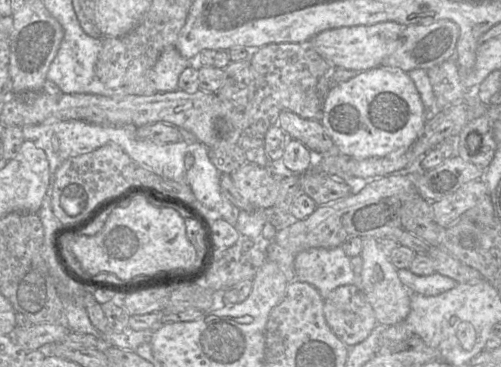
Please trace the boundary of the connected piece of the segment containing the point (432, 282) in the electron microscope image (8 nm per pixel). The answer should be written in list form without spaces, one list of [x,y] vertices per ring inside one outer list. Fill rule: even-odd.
[[[398,269],[398,277],[411,291],[423,296],[436,296],[453,289],[458,283],[444,275],[433,272],[427,276],[419,276],[409,269]]]

